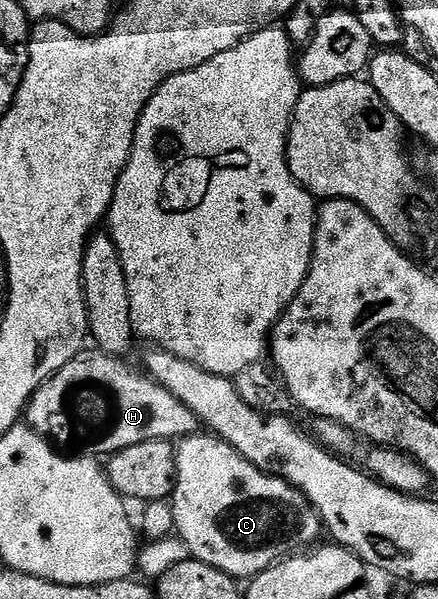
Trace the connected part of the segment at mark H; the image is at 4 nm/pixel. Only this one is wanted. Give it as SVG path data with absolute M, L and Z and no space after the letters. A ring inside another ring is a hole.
M99 347L85 348L77 357L70 359L66 367L42 383L42 387L38 387L36 394L28 400L27 424L61 454L87 455L93 459L104 459L113 453L121 453L126 447L134 447L134 443L175 442L201 432L202 422L198 415L186 403L182 403L182 399L170 395L166 387L143 372L135 373L124 361L127 360L105 353Z

